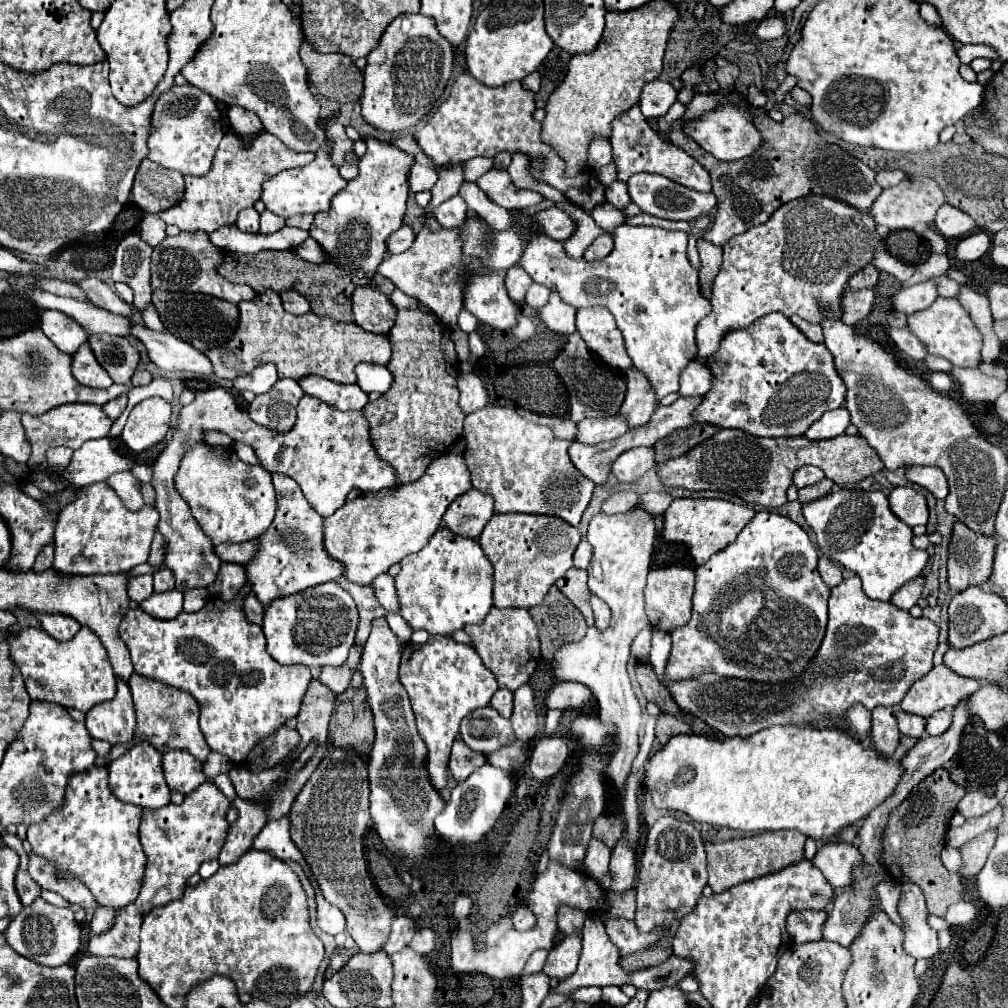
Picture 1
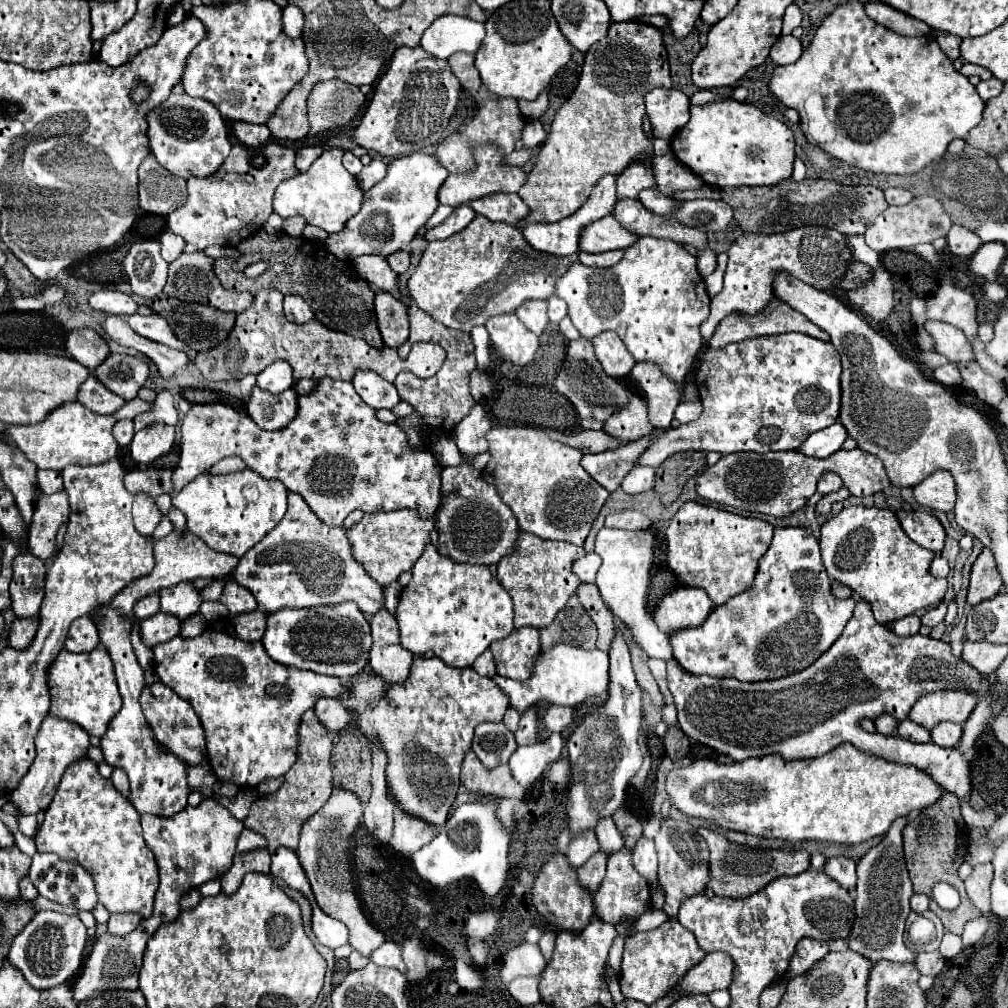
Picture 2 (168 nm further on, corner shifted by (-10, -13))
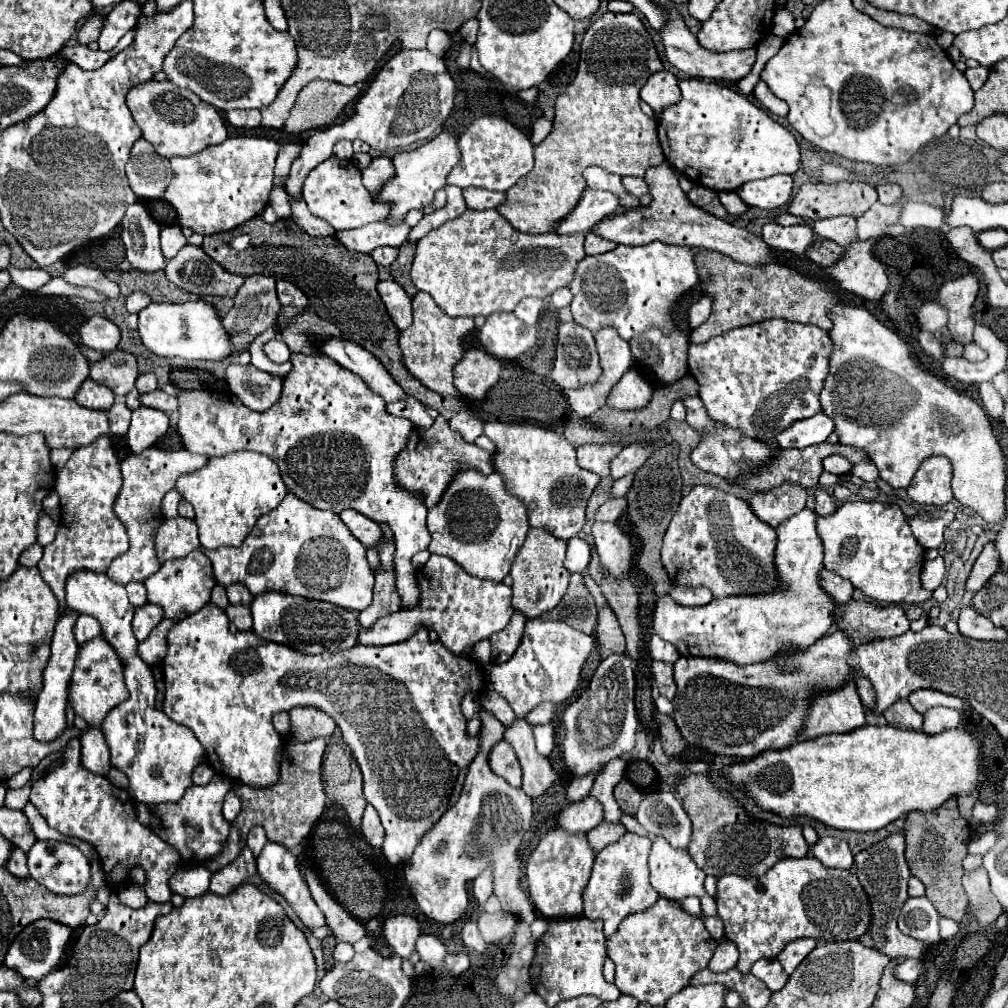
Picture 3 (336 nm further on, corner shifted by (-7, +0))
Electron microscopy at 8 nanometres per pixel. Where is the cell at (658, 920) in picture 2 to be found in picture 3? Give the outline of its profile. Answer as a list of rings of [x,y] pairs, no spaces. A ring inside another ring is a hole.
[[[586,917],[558,919],[552,921],[548,931],[536,945],[536,957],[532,963],[532,989],[546,1001],[548,1007],[564,999],[574,999],[582,995],[594,995],[602,1001],[614,1001],[620,991],[614,983],[602,977],[602,965],[606,959],[606,937],[602,933],[600,921],[590,921]]]

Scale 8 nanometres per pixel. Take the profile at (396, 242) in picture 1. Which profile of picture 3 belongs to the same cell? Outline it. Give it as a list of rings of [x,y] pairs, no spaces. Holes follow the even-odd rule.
[[[378,247],[370,255],[376,261],[376,265],[392,265],[396,261],[398,253],[400,253],[398,247]]]

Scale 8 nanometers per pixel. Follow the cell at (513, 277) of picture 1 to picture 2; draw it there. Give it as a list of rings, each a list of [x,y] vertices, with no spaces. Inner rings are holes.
[[[531,300],[531,302],[525,302],[519,310],[517,310],[517,316],[519,320],[537,336],[543,334],[545,326],[549,324],[549,318],[547,318],[547,304],[545,302],[537,302],[537,300]]]

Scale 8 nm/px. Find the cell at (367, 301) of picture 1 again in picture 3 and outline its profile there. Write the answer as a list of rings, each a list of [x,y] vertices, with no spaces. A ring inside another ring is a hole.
[[[380,281],[378,293],[398,331],[408,329],[412,325],[412,307],[410,307],[410,297],[406,295],[406,291],[396,281]]]

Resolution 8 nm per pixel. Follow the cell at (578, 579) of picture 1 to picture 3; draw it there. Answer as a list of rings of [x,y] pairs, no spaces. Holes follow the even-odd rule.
[[[584,575],[584,583],[586,583],[588,591],[592,593],[592,597],[596,601],[596,607],[598,607],[596,637],[598,637],[600,655],[606,657],[610,653],[624,653],[626,643],[624,643],[624,635],[622,635],[622,629],[618,625],[616,615],[612,613],[612,609],[608,609],[608,603],[604,601],[604,595],[600,593],[600,587],[592,581],[590,575]]]

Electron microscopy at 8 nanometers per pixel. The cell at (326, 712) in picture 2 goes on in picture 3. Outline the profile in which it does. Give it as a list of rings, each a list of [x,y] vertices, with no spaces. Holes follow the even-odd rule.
[[[294,707],[290,711],[292,735],[298,741],[310,741],[316,737],[332,737],[336,731],[336,723],[328,713],[316,707]]]

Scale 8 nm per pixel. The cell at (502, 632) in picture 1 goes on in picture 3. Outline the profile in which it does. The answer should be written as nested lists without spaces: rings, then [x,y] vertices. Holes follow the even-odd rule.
[[[514,613],[510,623],[506,625],[506,629],[502,629],[500,633],[494,633],[490,637],[492,643],[492,661],[494,663],[504,663],[512,657],[512,653],[520,647],[520,637],[524,633],[524,625],[526,625],[526,617],[522,613]]]

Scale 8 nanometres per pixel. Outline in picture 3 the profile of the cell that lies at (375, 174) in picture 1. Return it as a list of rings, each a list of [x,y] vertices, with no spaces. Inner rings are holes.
[[[442,133],[414,151],[396,153],[392,157],[396,177],[392,177],[392,181],[386,181],[384,189],[380,189],[380,193],[376,193],[376,197],[374,197],[376,203],[390,205],[390,213],[388,213],[386,221],[392,225],[404,223],[408,211],[412,211],[412,209],[424,211],[434,201],[434,193],[444,187],[446,175],[452,171],[452,167],[458,163],[458,159],[460,159],[460,151],[456,145],[456,137],[450,133]]]

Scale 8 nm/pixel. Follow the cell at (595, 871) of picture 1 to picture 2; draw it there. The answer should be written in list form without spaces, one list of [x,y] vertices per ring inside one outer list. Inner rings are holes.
[[[605,816],[605,818],[599,818],[597,826],[595,826],[595,834],[599,838],[599,844],[601,844],[601,850],[605,850],[607,854],[613,854],[615,850],[621,850],[623,848],[623,836],[619,834],[615,822],[611,816]]]

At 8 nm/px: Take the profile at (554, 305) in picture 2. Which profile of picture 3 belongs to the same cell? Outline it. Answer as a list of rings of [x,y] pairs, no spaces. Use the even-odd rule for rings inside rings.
[[[562,287],[562,289],[558,289],[556,293],[550,295],[550,303],[552,303],[556,309],[562,309],[562,307],[570,305],[570,301],[572,301],[572,293],[570,293],[568,287]]]

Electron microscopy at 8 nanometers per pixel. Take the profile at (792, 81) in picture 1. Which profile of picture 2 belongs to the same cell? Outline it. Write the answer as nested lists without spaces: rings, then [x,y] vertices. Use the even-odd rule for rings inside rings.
[[[715,100],[703,106],[691,106],[691,118],[681,128],[681,132],[671,140],[671,152],[675,158],[687,166],[695,176],[699,176],[707,186],[723,190],[723,188],[739,188],[739,186],[775,186],[793,174],[795,162],[795,140],[789,126],[753,104],[737,102],[737,100]]]

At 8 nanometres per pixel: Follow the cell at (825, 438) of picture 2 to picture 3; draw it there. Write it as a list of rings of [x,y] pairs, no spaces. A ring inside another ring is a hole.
[[[820,411],[814,417],[792,423],[786,431],[782,431],[776,437],[776,441],[778,441],[778,447],[782,449],[788,449],[788,447],[800,449],[800,447],[824,443],[830,437],[830,433],[834,433],[834,421],[832,417]]]

